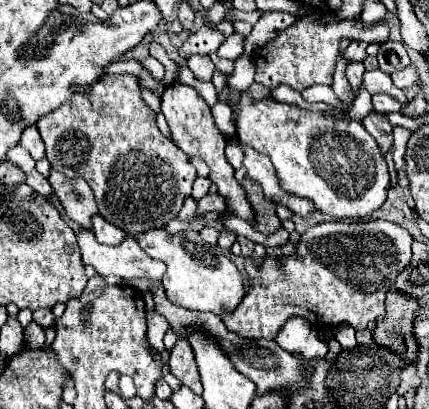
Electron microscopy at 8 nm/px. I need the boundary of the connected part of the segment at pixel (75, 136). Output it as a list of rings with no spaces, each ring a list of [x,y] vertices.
[[[103,75],[103,79],[91,83],[87,97],[75,91],[67,103],[43,115],[35,125],[45,143],[45,157],[51,167],[67,177],[83,177],[95,193],[99,215],[131,237],[149,229],[165,227],[177,217],[183,201],[191,195],[191,185],[197,179],[197,171],[191,165],[189,155],[157,129],[155,113],[143,103],[137,79],[133,75]]]

